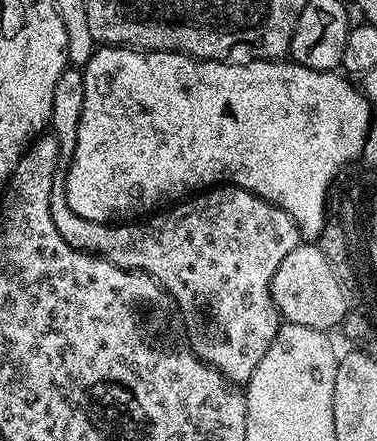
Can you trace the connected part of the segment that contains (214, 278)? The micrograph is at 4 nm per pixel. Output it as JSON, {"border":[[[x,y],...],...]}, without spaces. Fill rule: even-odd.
{"border":[[[220,185],[214,189],[204,190],[194,197],[188,197],[176,202],[174,205],[152,214],[146,221],[124,221],[116,225],[113,223],[85,221],[85,217],[75,215],[73,209],[69,209],[67,195],[64,191],[55,189],[51,192],[51,216],[53,217],[53,225],[57,225],[57,233],[61,233],[61,237],[65,237],[65,241],[70,247],[75,247],[79,251],[90,251],[94,254],[102,255],[104,259],[109,260],[113,265],[123,267],[127,271],[142,271],[144,275],[150,275],[151,278],[156,279],[167,290],[168,295],[171,296],[178,314],[179,311],[183,314],[183,319],[187,322],[187,327],[191,330],[192,337],[195,338],[195,343],[193,342],[195,354],[204,363],[208,363],[213,369],[221,372],[224,379],[232,385],[246,385],[251,380],[253,369],[257,369],[257,365],[261,365],[261,357],[265,357],[269,345],[273,345],[281,326],[281,316],[275,307],[274,301],[271,300],[273,273],[277,273],[277,265],[281,265],[281,261],[285,261],[285,257],[289,257],[289,253],[293,253],[293,249],[300,246],[301,243],[301,236],[293,217],[289,217],[289,213],[285,213],[282,207],[273,205],[269,201],[262,199],[261,196],[254,195],[251,191],[246,191],[240,187]]]}

